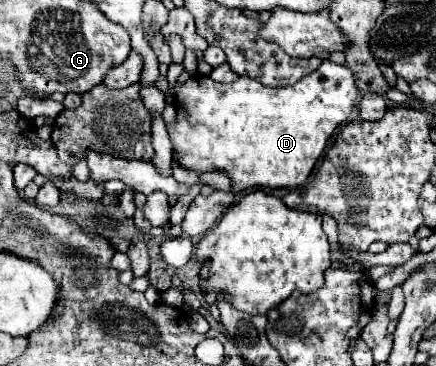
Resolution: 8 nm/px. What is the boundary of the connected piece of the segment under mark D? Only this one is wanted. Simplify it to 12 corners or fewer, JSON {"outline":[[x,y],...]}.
{"outline":[[352,71],[174,85],[174,161],[300,187],[356,111]]}

